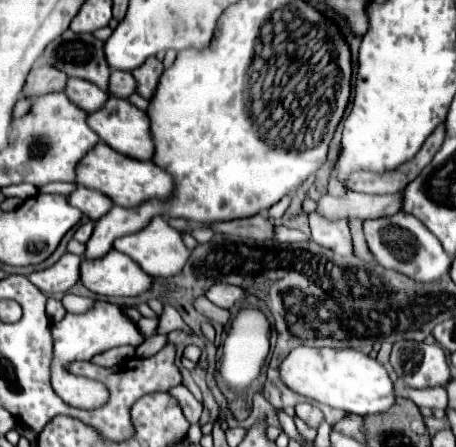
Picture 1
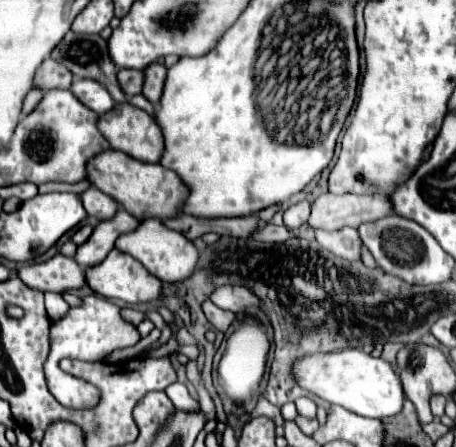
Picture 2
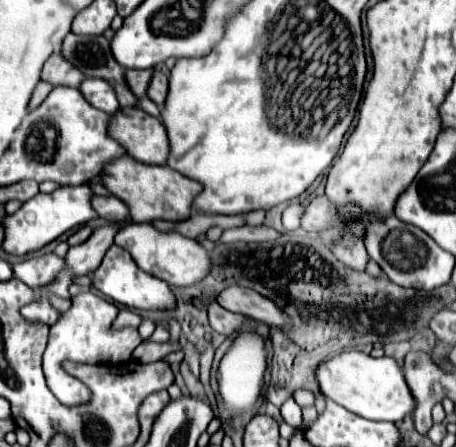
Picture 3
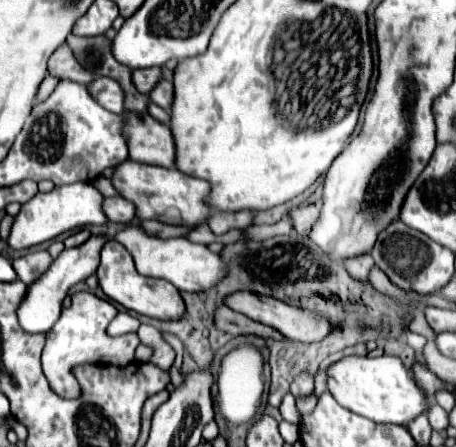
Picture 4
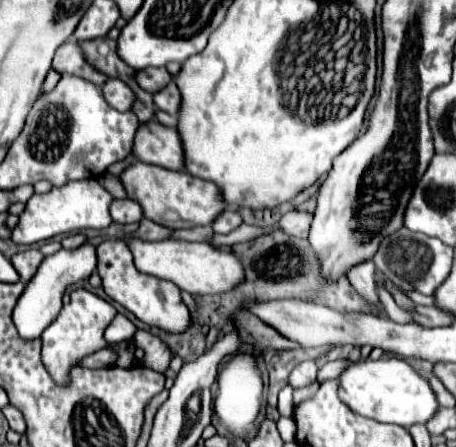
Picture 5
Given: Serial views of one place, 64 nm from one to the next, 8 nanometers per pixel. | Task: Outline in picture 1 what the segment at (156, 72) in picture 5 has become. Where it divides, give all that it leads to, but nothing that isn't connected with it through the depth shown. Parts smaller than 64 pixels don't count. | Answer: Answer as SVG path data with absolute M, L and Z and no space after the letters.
M112 70L112 76L108 80L108 92L116 98L128 98L130 94L136 92L136 80L132 78L130 72Z

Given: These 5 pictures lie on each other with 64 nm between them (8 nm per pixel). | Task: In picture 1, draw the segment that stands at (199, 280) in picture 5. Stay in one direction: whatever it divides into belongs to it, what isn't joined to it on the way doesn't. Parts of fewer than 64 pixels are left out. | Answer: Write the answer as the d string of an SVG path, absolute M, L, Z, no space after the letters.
M156 216L140 232L128 234L128 236L122 236L122 238L114 240L114 248L118 252L130 256L146 274L150 274L150 276L162 276L162 278L178 274L182 270L182 266L186 264L188 256L190 256L190 250L184 246L180 232L174 230L162 216Z

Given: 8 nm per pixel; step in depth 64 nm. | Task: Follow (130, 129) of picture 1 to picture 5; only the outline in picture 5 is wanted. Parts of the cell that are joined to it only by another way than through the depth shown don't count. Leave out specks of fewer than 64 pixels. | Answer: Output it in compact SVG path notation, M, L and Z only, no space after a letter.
M158 122L140 124L132 146L132 156L140 162L162 166L168 170L184 168L182 142L176 128L168 128Z

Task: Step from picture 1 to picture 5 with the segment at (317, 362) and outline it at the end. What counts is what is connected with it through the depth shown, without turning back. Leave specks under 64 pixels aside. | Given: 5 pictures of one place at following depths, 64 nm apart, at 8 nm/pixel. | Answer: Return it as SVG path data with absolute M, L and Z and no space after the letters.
M390 356L380 360L358 360L352 362L338 376L340 400L356 414L372 418L376 422L398 424L410 428L412 424L426 424L438 410L436 394L430 384L402 358Z

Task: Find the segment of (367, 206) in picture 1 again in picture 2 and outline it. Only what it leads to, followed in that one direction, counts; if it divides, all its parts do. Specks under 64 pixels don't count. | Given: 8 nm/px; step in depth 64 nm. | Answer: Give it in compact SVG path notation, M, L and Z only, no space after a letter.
M320 194L312 202L312 214L308 224L312 228L338 230L342 226L358 228L358 224L380 220L392 214L392 200L388 196L368 194Z

